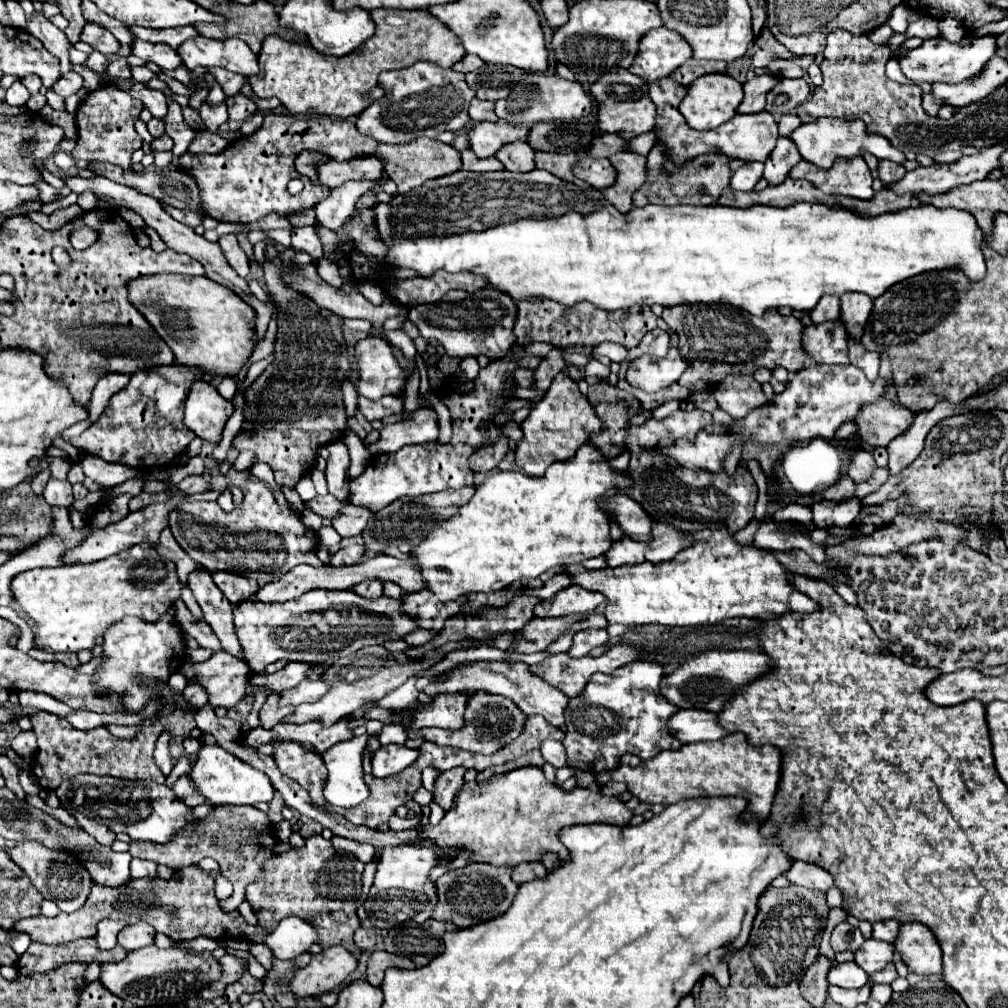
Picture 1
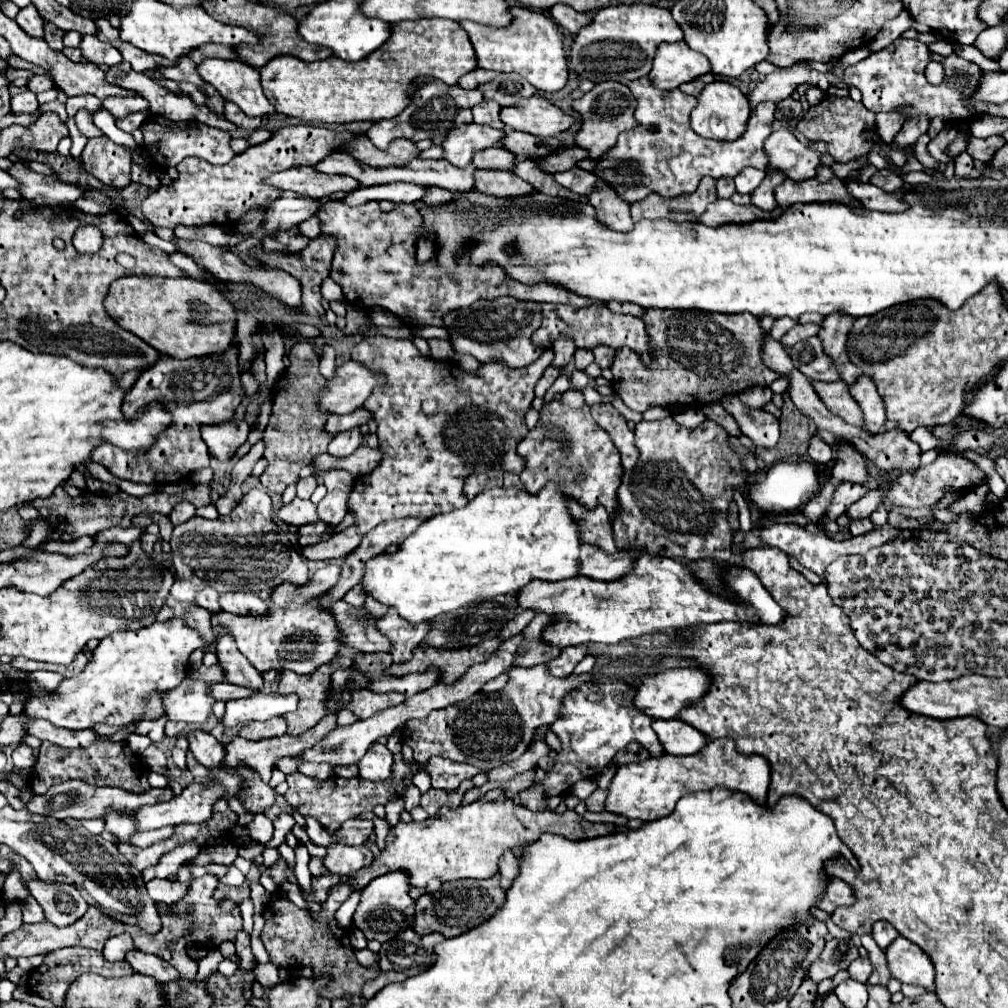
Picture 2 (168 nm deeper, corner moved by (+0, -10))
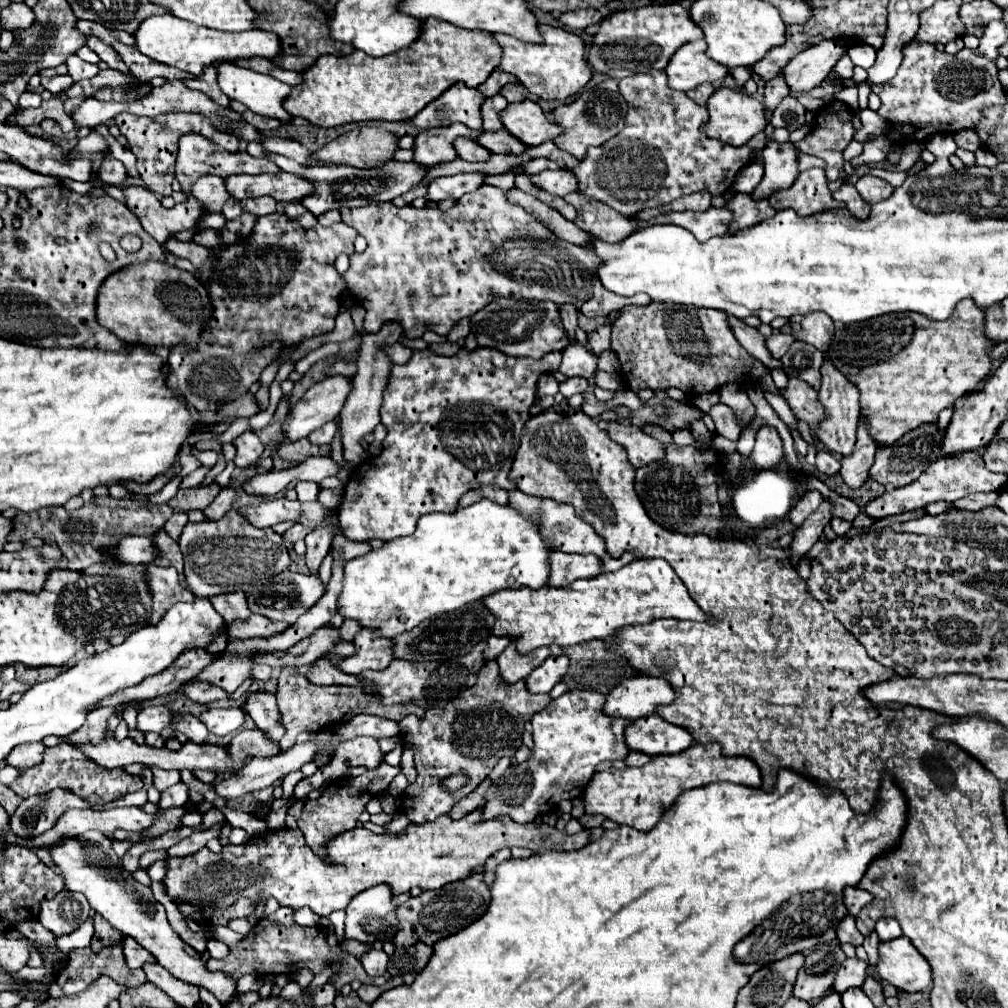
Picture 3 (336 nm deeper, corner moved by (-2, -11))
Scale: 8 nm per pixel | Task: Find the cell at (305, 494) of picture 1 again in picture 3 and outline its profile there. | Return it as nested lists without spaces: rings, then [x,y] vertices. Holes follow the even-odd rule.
[[[298,483],[294,489],[298,491],[298,501],[316,501],[316,495],[320,491],[318,483]]]

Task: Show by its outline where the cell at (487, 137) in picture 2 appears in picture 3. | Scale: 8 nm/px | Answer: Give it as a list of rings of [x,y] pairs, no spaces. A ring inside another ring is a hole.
[[[462,123],[420,131],[414,137],[414,161],[424,165],[454,161],[456,151],[452,147],[452,139],[456,137],[476,139],[476,135],[480,135],[480,131],[468,131],[468,127],[464,127]]]

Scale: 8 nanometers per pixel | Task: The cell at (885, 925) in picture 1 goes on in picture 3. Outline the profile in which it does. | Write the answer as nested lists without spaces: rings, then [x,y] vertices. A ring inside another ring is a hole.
[[[882,917],[878,923],[876,923],[876,933],[880,937],[880,941],[890,941],[890,939],[896,939],[902,935],[902,929],[900,929],[900,923],[892,917]]]

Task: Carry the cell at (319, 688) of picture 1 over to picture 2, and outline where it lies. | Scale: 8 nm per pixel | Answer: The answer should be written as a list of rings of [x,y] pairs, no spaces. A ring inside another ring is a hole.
[[[258,692],[248,698],[226,702],[224,726],[244,726],[246,722],[266,722],[276,716],[284,716],[286,712],[294,712],[298,708],[296,694],[278,694],[278,692]]]

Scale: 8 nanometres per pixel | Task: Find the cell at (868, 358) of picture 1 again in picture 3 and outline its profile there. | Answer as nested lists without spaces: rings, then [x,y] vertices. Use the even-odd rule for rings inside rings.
[[[860,421],[856,449],[852,451],[852,455],[842,459],[842,469],[840,469],[840,477],[850,489],[858,489],[866,483],[866,479],[870,477],[868,471],[874,463],[874,453],[876,453],[876,443],[872,443],[872,437],[866,431],[866,423]]]

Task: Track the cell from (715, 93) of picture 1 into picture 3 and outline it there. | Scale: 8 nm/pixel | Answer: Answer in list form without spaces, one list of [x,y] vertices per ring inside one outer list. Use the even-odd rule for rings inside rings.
[[[718,89],[708,101],[708,113],[710,121],[702,127],[704,133],[708,133],[712,139],[718,139],[722,143],[740,147],[748,143],[756,133],[766,129],[766,117],[764,117],[764,105],[756,101],[754,97],[746,95],[744,91],[734,91],[734,89]]]

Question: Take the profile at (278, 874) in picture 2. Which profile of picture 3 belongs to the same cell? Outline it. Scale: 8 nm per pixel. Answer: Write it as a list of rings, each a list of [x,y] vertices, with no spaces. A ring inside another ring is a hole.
[[[480,809],[472,811],[470,815],[462,817],[460,821],[454,821],[448,815],[440,815],[434,821],[428,821],[424,825],[408,825],[402,833],[396,833],[396,835],[392,835],[392,833],[376,835],[364,827],[360,827],[360,829],[356,827],[356,829],[344,831],[344,833],[336,835],[334,839],[330,839],[326,845],[324,857],[320,857],[318,853],[314,853],[308,847],[300,829],[282,827],[282,829],[258,835],[242,845],[226,845],[226,847],[222,847],[220,853],[212,853],[210,849],[204,847],[196,855],[178,857],[178,859],[172,857],[166,863],[166,875],[164,875],[162,883],[164,883],[164,889],[172,901],[190,903],[190,905],[196,905],[198,909],[214,907],[214,905],[220,909],[226,909],[226,907],[234,905],[240,897],[248,897],[258,907],[262,899],[274,897],[282,907],[292,907],[294,911],[300,907],[310,907],[316,915],[326,917],[336,909],[346,909],[346,905],[350,903],[350,899],[354,895],[358,895],[360,891],[364,891],[368,887],[380,885],[380,883],[390,885],[392,895],[406,893],[412,887],[440,889],[446,883],[464,879],[464,875],[468,875],[474,867],[484,867],[486,859],[490,855],[494,855],[496,851],[500,851],[502,847],[528,847],[534,853],[550,851],[550,849],[574,851],[574,849],[582,849],[590,839],[586,829],[576,833],[576,835],[566,835],[564,831],[556,831],[554,827],[540,825],[538,827],[540,843],[524,843],[524,825],[512,823],[512,819],[492,819],[492,821],[482,821],[482,823],[478,819],[480,819]]]

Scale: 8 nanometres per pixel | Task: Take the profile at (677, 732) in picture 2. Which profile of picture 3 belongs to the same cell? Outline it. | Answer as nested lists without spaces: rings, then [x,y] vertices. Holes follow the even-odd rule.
[[[648,715],[628,723],[624,729],[624,743],[630,751],[648,755],[680,753],[692,745],[692,735],[672,723],[666,723],[660,715]]]

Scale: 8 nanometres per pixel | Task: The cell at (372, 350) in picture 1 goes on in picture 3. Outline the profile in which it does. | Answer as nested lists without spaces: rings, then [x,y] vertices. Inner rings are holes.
[[[336,375],[326,377],[312,385],[302,399],[290,409],[286,421],[282,423],[282,433],[290,441],[300,441],[312,431],[320,429],[324,423],[334,421],[348,397],[350,379]]]

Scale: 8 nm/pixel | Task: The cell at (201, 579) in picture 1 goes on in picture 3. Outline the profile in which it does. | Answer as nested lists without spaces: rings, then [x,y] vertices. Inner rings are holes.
[[[270,693],[250,695],[246,705],[244,705],[244,709],[248,711],[248,715],[256,723],[256,727],[266,735],[268,741],[280,743],[280,739],[284,737],[286,729],[282,727],[280,711],[278,711],[274,695],[270,695]]]

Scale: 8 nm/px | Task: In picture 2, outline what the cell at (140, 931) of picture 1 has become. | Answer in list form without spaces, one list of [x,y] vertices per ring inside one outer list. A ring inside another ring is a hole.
[[[134,948],[134,950],[126,952],[126,962],[130,962],[130,966],[136,972],[152,976],[158,982],[170,982],[170,980],[178,978],[178,972],[158,954],[148,954],[148,952],[142,952],[142,950]]]

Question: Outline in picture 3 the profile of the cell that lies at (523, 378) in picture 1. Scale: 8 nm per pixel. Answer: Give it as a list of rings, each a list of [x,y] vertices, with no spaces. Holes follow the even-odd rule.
[[[572,343],[562,351],[562,365],[560,365],[560,373],[566,377],[584,377],[590,379],[596,373],[596,357],[594,353],[580,345],[580,343]]]

